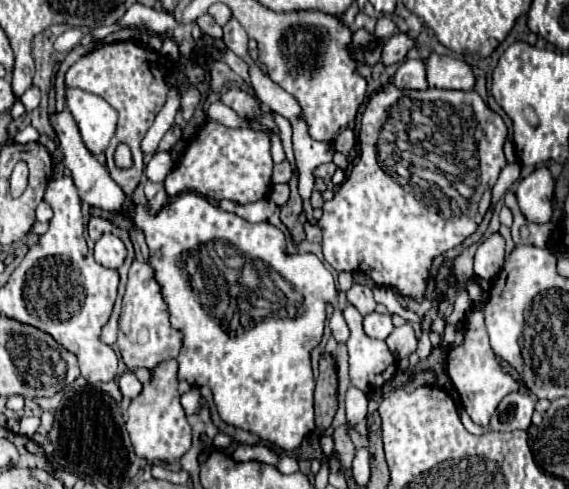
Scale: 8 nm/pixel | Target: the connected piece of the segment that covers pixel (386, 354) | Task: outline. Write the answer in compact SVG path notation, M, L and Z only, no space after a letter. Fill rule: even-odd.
M352 304L346 306L344 318L350 328L350 340L346 342L350 354L350 382L360 390L384 386L396 374L396 358L384 342L364 334L362 314L358 314Z

